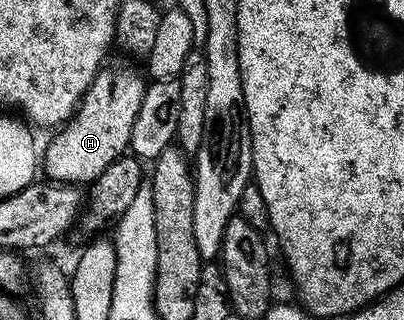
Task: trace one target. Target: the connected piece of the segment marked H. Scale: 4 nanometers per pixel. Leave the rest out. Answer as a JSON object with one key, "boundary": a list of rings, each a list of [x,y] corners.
{"boundary":[[[113,66],[110,70],[109,67],[102,69],[89,91],[81,97],[76,114],[69,119],[64,128],[54,133],[57,135],[50,140],[45,152],[43,150],[43,170],[50,174],[48,177],[54,183],[92,183],[93,179],[102,174],[116,158],[122,157],[129,150],[131,128],[135,128],[135,116],[139,116],[139,108],[143,104],[147,85],[146,75],[142,74],[136,74],[129,66]]]}

